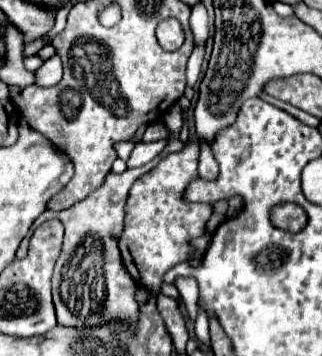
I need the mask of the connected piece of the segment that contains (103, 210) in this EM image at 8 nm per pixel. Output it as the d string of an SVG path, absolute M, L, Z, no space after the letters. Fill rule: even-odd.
M174 104L166 116L164 122L168 126L168 144L166 148L146 166L126 170L122 174L110 172L104 180L104 184L86 196L84 200L76 202L68 210L62 212L44 212L30 228L30 234L46 220L58 218L62 220L66 234L64 234L64 246L58 256L54 276L52 276L52 300L56 308L58 324L62 326L74 326L74 328L86 328L86 326L102 326L106 322L112 322L116 318L122 318L124 322L130 322L138 316L138 304L136 304L136 282L128 278L128 272L122 264L120 250L118 250L118 238L124 228L124 206L128 198L130 186L146 172L150 172L162 158L166 158L170 152L178 152L184 148L184 142L178 138L182 128L182 110L178 104ZM88 206L94 208L98 222L88 222Z

